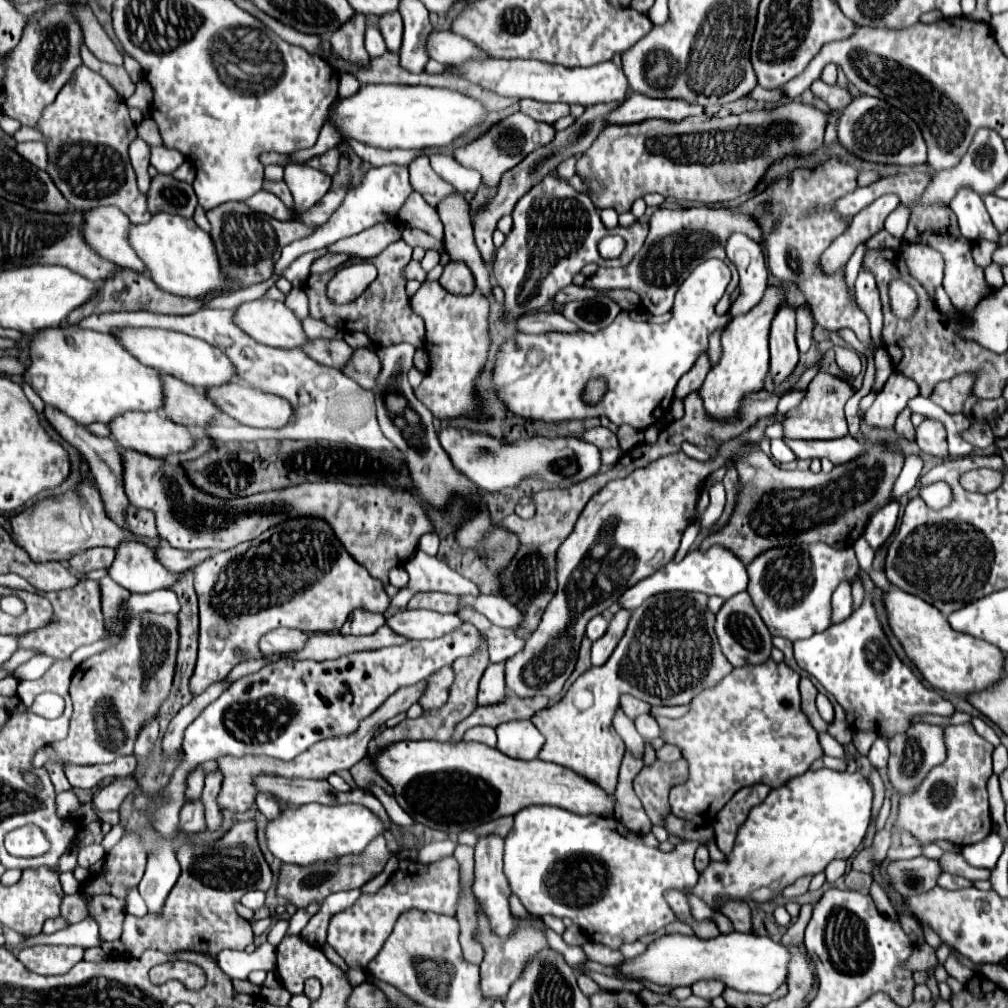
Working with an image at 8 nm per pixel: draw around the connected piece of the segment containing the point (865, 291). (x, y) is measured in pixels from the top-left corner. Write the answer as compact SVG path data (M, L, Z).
M860 271L858 279L856 279L856 303L860 305L860 309L864 311L864 315L870 321L870 333L872 339L878 347L882 347L880 341L880 333L882 333L882 305L880 305L880 297L878 297L878 289L876 289L876 281L872 273Z

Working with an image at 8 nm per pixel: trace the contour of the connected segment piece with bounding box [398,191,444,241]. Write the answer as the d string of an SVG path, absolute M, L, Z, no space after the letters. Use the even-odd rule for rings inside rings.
M412 191L412 197L408 197L408 201L404 203L404 209L400 209L398 219L404 221L404 225L408 227L424 229L428 235L440 241L444 239L444 227L438 217L438 211L432 205L428 205L424 197L420 197L420 193L416 191Z

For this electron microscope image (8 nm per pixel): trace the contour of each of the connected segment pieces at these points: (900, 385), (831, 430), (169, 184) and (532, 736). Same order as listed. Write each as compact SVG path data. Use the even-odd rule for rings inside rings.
M894 371L884 389L878 393L872 407L866 411L866 421L876 427L892 427L896 421L896 415L906 407L906 401L916 397L920 389L916 383L908 377L902 377L902 373Z
M818 373L810 381L810 385L806 389L806 397L802 399L802 403L798 405L794 415L788 417L788 421L783 423L784 437L800 440L830 440L848 435L844 403L850 399L852 393L854 393L854 389L850 387L848 381L832 377L828 373Z
M156 175L148 189L148 211L150 213L174 213L182 217L192 217L196 209L196 195L192 185L176 181L172 175Z
M508 721L498 725L496 735L496 749L514 759L536 759L544 745L544 737L530 721Z

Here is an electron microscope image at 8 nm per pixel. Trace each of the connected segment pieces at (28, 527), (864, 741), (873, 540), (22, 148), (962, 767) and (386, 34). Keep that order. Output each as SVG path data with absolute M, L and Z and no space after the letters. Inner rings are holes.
M84 457L80 473L82 481L76 485L76 489L66 491L66 495L60 497L42 499L8 519L12 527L12 539L30 555L34 563L68 561L76 553L86 551L90 547L118 547L120 541L132 537L130 533L118 529L116 523L110 521L104 513L100 491L96 489L96 483L90 477L90 469Z
M854 730L852 740L856 750L861 755L867 755L874 741L878 738L878 734L874 731L863 732Z
M892 501L870 517L866 531L864 531L864 539L872 545L872 549L878 549L892 535L896 521L898 521L898 511L900 511L900 505Z
M32 141L32 143L18 143L16 145L16 153L20 153L20 157L24 157L28 163L36 165L38 169L46 169L48 165L48 157L46 157L46 145L40 141Z
M970 723L948 725L944 729L944 739L946 739L946 747L948 747L946 761L942 765L934 767L912 795L900 797L900 813L898 813L896 827L900 831L902 829L910 831L922 843L932 843L936 839L944 839L958 847L964 847L964 845L978 843L988 833L992 833L986 781L992 775L994 747L988 741L984 741ZM936 783L948 785L952 789L952 793L948 793L946 799L934 801L932 789Z
M388 13L378 19L378 27L390 51L398 51L402 45L402 17L400 13Z

